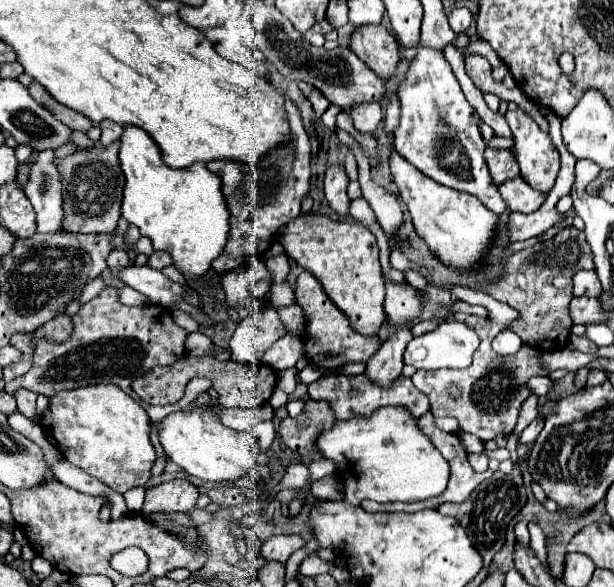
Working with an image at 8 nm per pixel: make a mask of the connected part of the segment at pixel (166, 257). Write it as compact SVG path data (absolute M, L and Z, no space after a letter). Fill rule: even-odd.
M155 251L151 257L149 257L149 267L153 267L153 269L163 269L163 267L167 267L167 265L171 265L173 263L173 259L171 259L171 255L169 253L165 253L165 251Z

